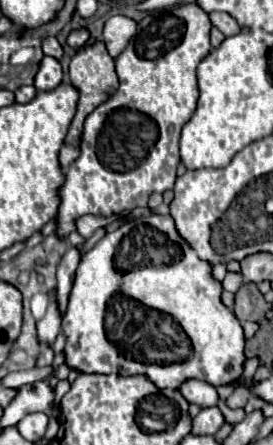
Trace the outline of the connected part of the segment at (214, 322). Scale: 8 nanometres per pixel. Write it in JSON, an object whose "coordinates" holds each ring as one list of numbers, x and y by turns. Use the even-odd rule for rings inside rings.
{"coordinates":[[169,215,135,219,121,229,107,233,87,255,83,255,69,307,61,327,67,335,65,363,79,373,145,375,157,387,179,387,185,379,201,379,211,385,235,381,245,363,243,329,233,311,221,303,221,283,213,279,209,263,197,259,193,249,177,235],[113,259,119,273,113,277],[159,313,159,325,153,325]]}

